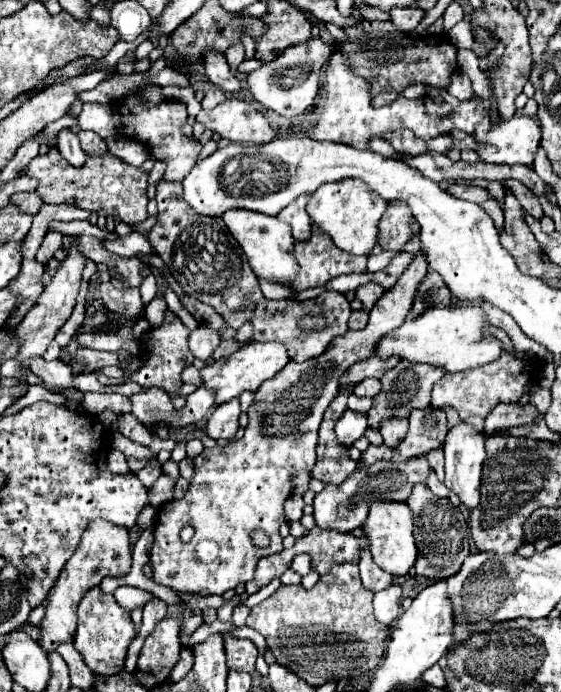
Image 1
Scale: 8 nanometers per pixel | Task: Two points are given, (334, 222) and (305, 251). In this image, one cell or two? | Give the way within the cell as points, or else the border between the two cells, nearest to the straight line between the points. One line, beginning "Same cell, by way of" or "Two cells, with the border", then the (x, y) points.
Two cells, with the border (312, 225), (317, 226), (317, 228), (320, 228), (327, 234), (338, 249), (358, 257), (368, 257)

